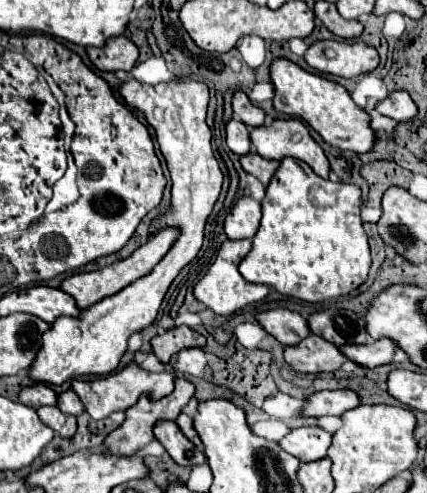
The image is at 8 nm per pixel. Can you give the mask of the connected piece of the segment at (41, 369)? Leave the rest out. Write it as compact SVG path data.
M176 77L174 81L150 87L136 79L126 79L118 91L124 101L130 107L140 109L146 115L146 121L154 127L156 139L172 175L172 205L166 213L152 219L150 235L156 235L158 229L166 227L176 227L180 233L170 251L148 275L136 279L116 295L110 295L80 311L78 317L58 317L52 323L52 327L42 335L42 349L30 367L30 377L40 383L62 385L66 379L82 375L108 375L116 371L120 357L128 349L128 337L134 331L148 327L156 319L170 283L176 279L182 267L186 267L198 255L206 217L212 213L212 207L220 195L222 171L212 151L212 133L206 125L208 85L202 81Z

